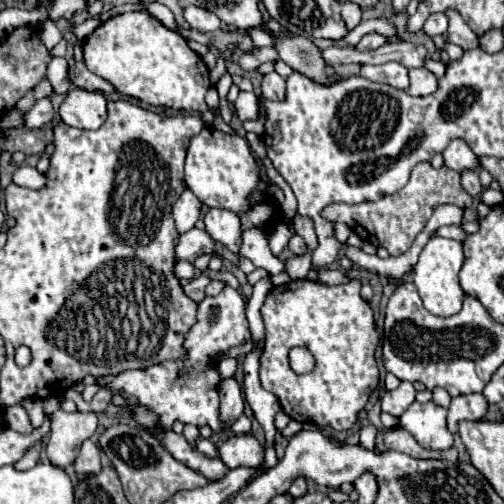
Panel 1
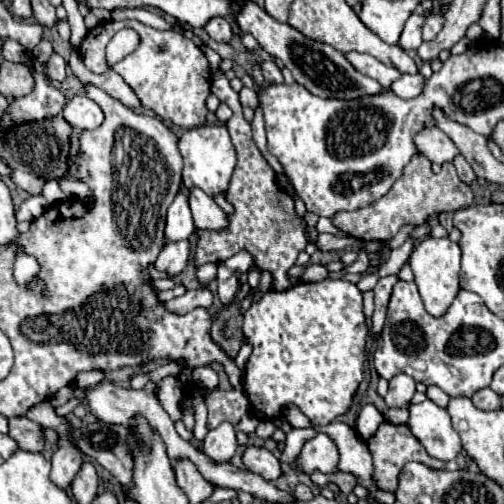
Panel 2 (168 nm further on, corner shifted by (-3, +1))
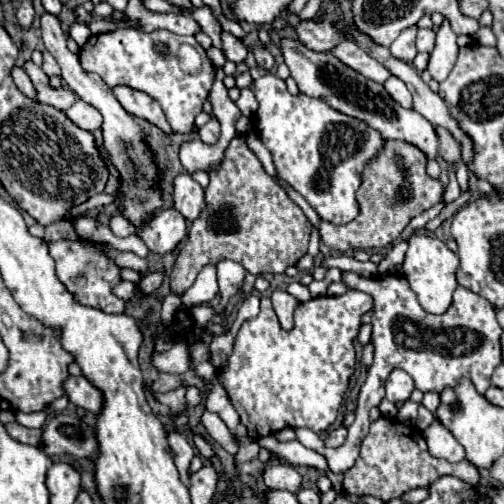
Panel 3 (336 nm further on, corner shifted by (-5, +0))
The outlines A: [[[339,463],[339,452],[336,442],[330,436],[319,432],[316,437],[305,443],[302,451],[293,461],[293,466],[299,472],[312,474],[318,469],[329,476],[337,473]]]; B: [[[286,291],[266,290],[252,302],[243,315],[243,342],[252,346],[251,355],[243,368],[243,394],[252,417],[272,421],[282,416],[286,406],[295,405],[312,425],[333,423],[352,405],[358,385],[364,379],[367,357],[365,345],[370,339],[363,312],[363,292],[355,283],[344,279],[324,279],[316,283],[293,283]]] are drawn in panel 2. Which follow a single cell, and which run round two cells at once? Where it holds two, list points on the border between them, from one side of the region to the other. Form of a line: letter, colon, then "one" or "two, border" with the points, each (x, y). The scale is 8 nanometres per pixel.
A: one
B: one

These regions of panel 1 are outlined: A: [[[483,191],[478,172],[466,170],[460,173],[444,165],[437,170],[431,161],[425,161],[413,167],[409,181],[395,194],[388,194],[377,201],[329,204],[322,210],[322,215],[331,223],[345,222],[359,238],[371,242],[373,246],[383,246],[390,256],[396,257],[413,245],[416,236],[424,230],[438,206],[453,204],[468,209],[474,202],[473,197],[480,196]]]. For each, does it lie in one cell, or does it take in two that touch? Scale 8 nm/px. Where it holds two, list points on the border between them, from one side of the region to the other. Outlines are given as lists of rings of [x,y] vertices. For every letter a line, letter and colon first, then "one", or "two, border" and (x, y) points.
A: two, border (461, 173), (460, 181), (462, 187), (472, 197)

